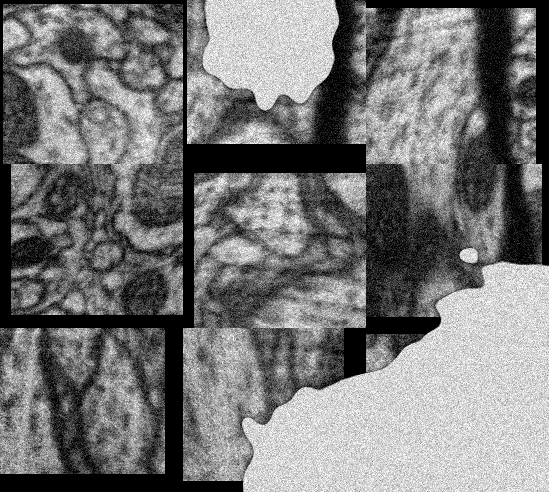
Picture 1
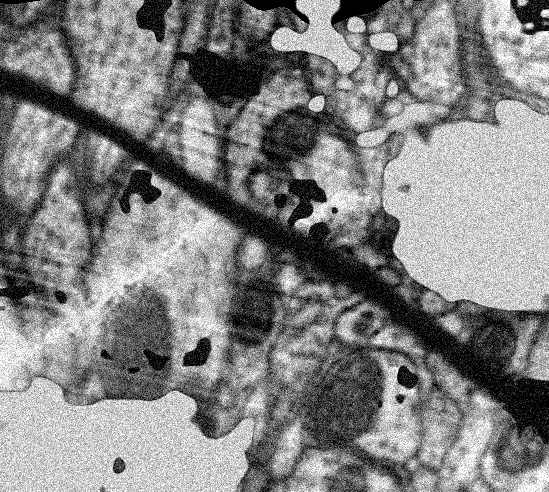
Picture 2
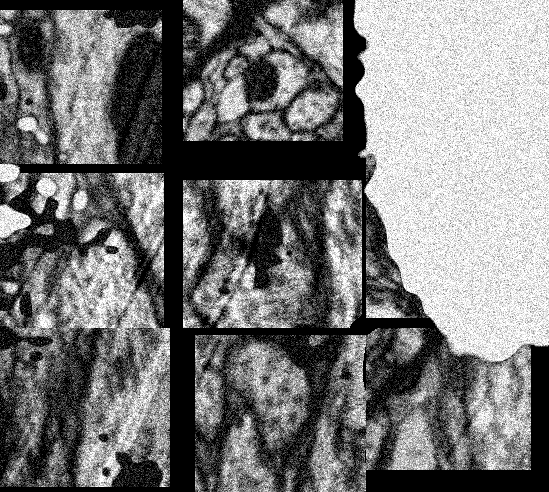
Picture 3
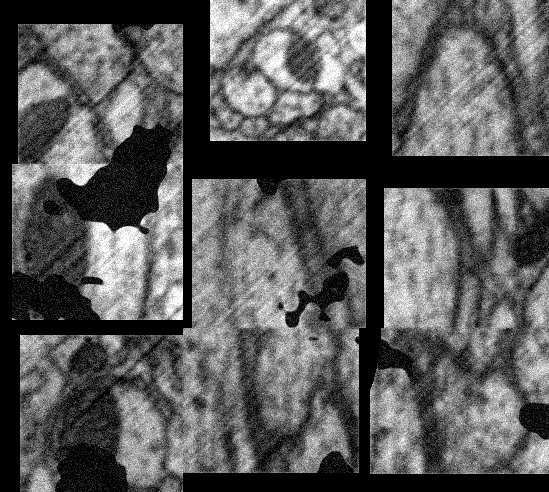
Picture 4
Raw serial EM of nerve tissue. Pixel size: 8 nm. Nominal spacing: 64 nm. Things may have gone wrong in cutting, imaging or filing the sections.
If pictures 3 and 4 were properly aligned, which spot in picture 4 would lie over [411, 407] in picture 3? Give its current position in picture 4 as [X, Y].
[507, 277]

